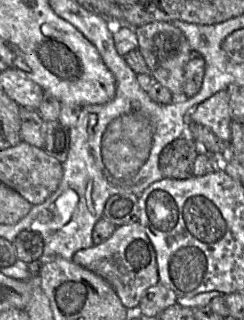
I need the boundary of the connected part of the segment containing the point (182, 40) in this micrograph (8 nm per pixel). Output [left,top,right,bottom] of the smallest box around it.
[136,21,191,96]

